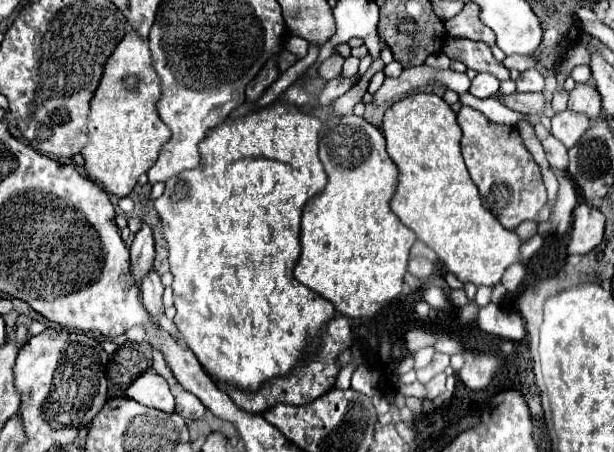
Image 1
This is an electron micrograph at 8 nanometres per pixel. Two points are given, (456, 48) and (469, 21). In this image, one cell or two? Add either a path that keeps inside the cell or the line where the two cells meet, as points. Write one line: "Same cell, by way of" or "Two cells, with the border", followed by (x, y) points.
Two cells, with the border (448, 36), (454, 38), (470, 39), (471, 41), (482, 41), (483, 43), (486, 43), (490, 48), (492, 48)

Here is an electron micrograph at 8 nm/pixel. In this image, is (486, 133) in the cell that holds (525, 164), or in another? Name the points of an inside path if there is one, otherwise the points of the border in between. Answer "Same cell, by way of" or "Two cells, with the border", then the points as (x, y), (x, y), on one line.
Same cell, by way of (510, 145)

